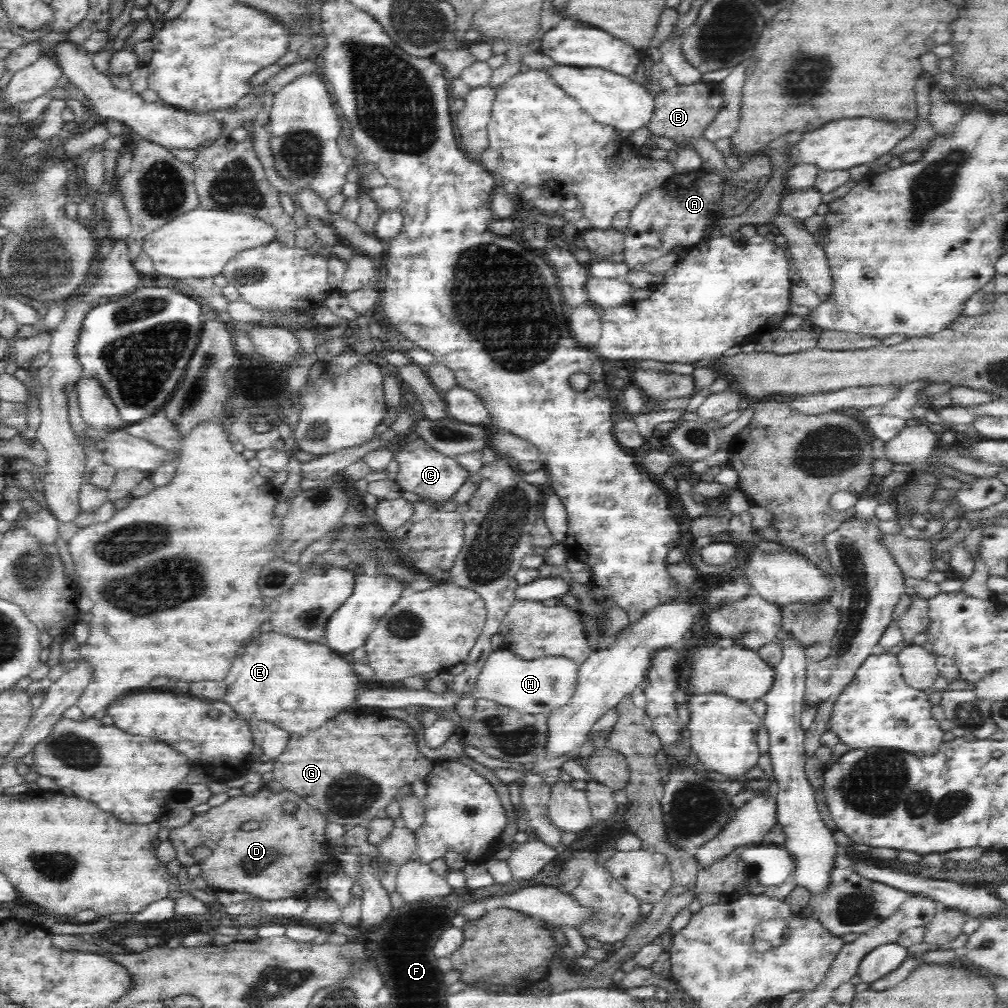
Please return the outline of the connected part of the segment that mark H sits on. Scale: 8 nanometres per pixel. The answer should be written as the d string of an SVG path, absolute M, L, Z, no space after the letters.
M499 648L491 652L476 680L474 697L492 700L501 706L522 714L542 714L548 718L570 702L574 694L579 664L564 656L542 656L528 660L510 649Z

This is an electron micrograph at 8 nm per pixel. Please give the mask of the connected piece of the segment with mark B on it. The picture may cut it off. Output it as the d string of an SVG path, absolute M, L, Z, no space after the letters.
M700 80L694 84L678 85L655 95L656 110L648 124L648 130L654 136L666 136L675 142L700 138L702 131L718 116L720 110L726 108L726 97L722 93L720 83L705 83Z

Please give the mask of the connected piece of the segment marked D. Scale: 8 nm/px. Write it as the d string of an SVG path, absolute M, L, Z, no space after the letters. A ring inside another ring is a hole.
M264 787L258 794L250 794L250 796L242 794L230 797L226 802L219 806L210 807L207 812L201 815L195 814L186 824L171 829L169 840L176 852L176 860L185 867L197 862L192 854L194 848L206 846L211 850L210 856L198 861L201 876L210 888L256 895L264 900L304 897L307 902L308 899L316 897L316 893L330 897L326 891L326 884L331 871L327 868L330 865L337 864L337 848L332 846L325 838L325 828L328 823L329 821L323 814L306 804L300 796L286 790L274 794ZM286 802L292 802L298 808L292 814L288 814L284 810ZM250 820L259 822L257 830L240 829Z

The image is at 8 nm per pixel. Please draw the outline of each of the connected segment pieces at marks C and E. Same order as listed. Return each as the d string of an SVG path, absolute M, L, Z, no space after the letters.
M420 437L410 441L404 448L395 450L394 459L399 466L395 481L400 484L403 492L412 492L412 494L432 500L436 504L446 504L448 500L452 500L454 494L460 490L462 484L471 475L456 459L440 454Z
M274 631L260 633L257 638L251 640L242 656L234 660L232 668L226 674L227 690L222 700L232 706L245 722L272 722L288 734L304 734L320 728L336 714L345 713L346 706L356 706L355 692L364 686L371 686L368 681L356 675L352 663L336 655L322 642L298 640L298 637Z

